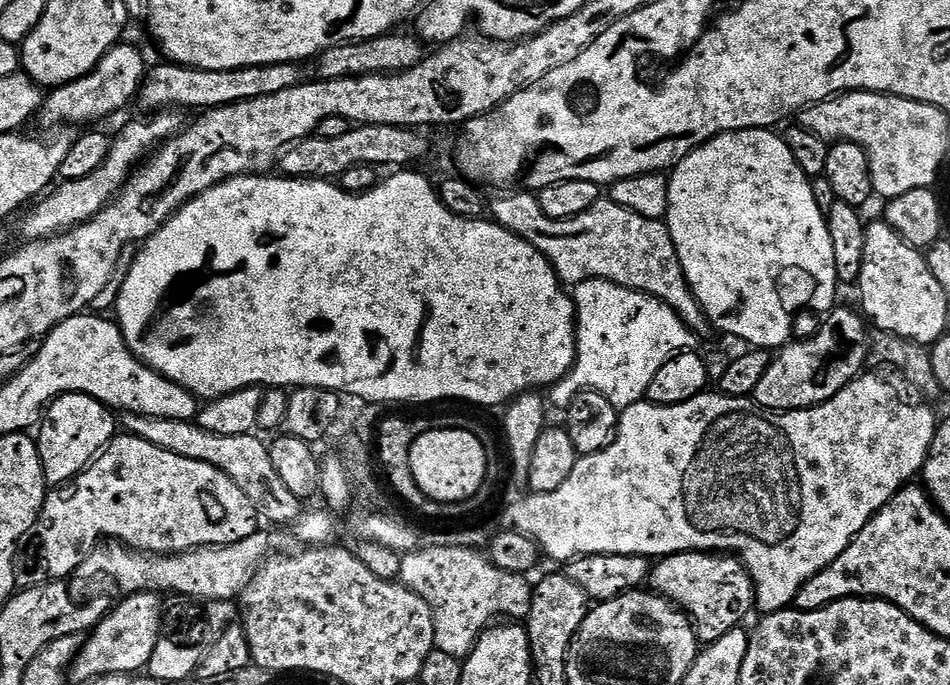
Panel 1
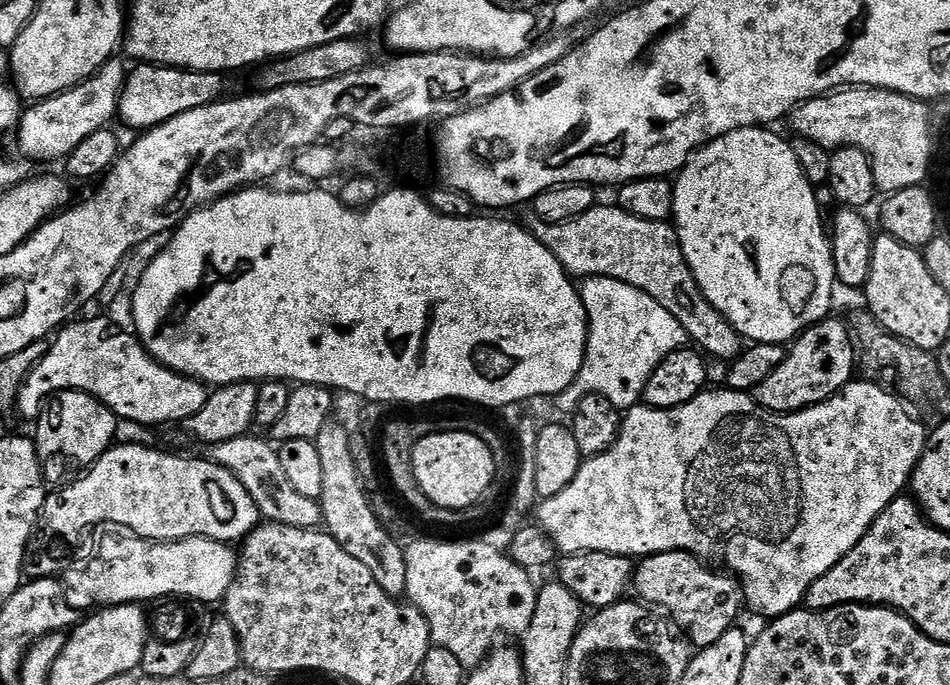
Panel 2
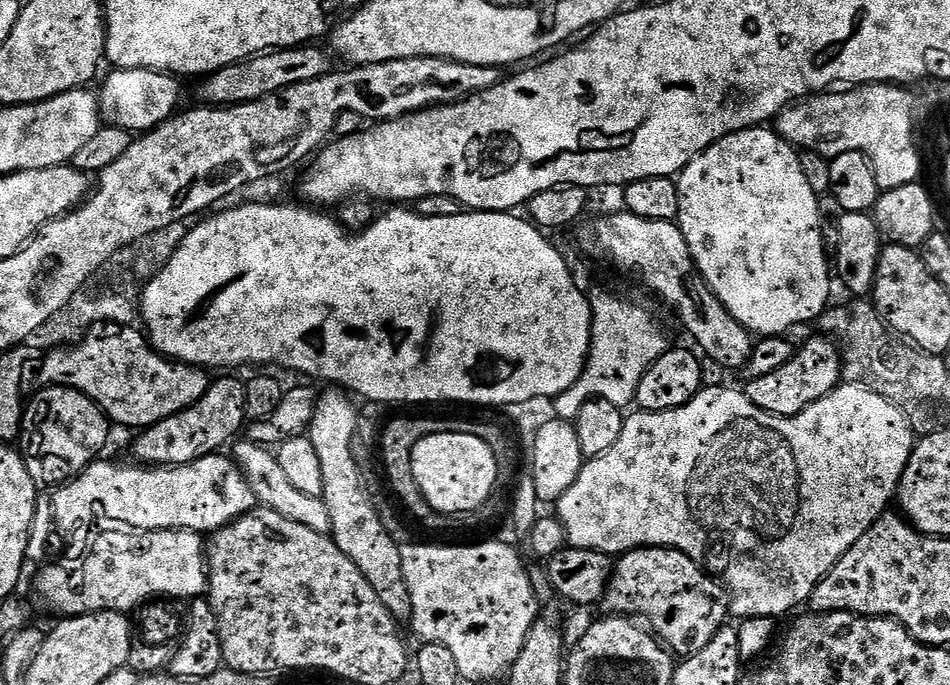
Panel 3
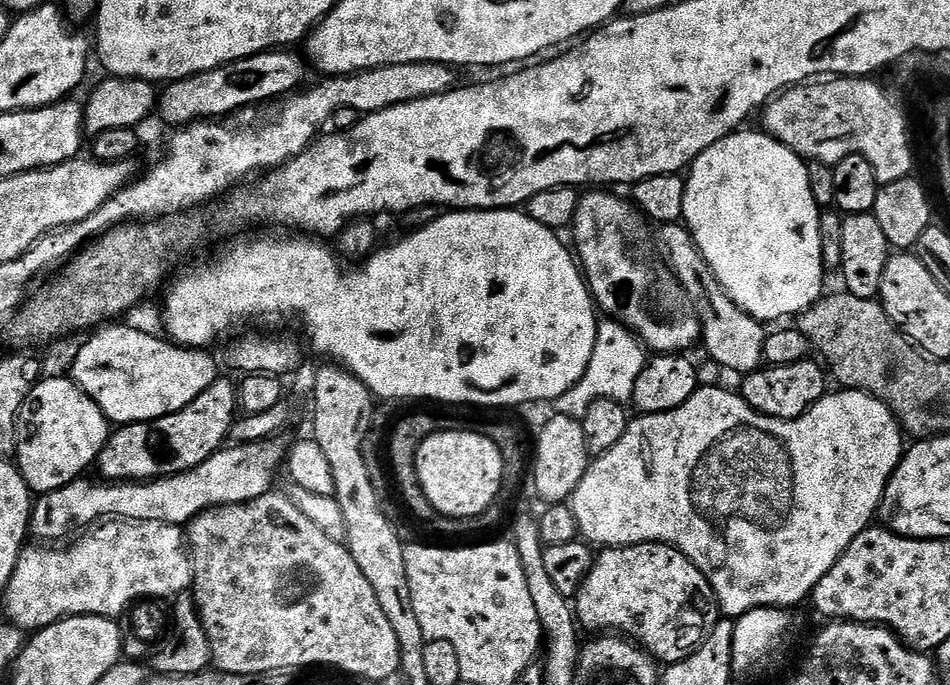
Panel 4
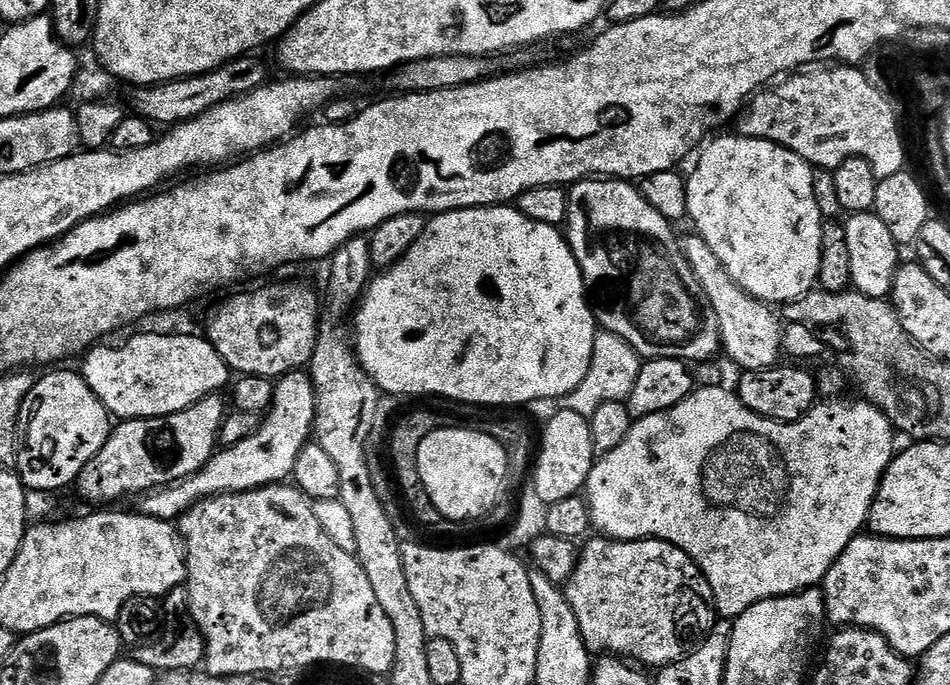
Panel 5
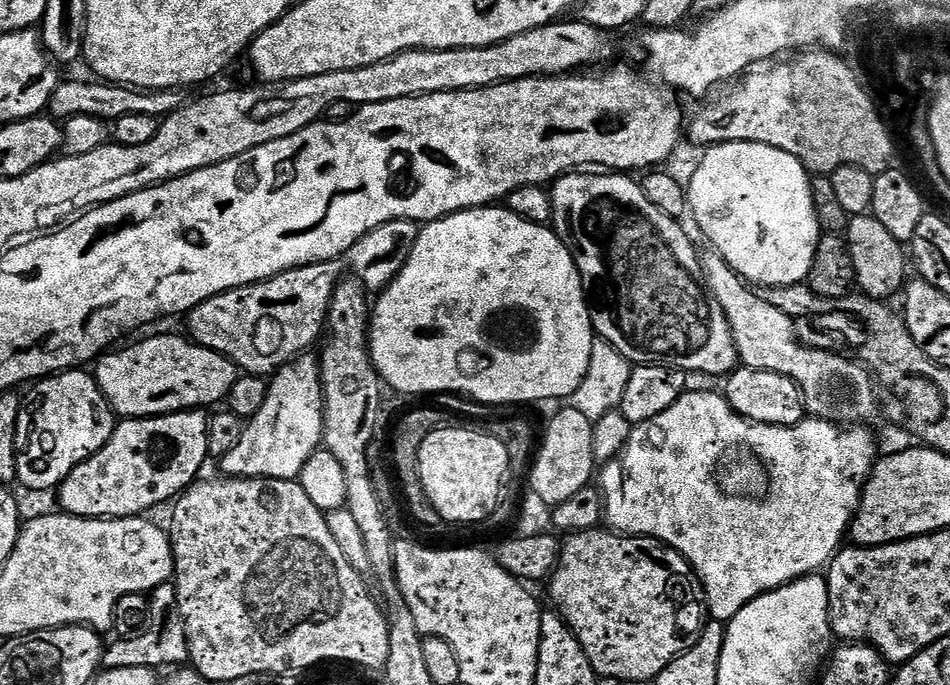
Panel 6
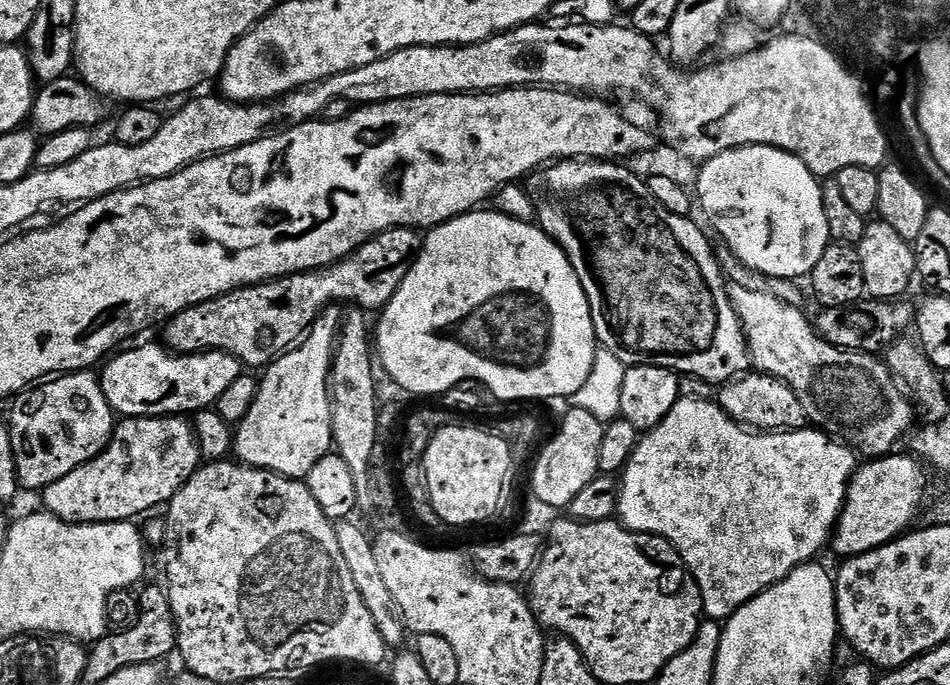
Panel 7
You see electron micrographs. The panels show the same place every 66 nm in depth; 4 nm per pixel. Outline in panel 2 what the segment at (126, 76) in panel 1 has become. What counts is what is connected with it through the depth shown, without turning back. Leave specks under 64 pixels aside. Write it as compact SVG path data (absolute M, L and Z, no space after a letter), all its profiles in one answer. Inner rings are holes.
M120 58L107 60L95 76L75 84L57 96L33 103L23 109L20 123L15 129L16 144L20 147L19 155L32 160L63 161L94 130L106 128L117 119L120 106L120 91L124 89L126 67Z

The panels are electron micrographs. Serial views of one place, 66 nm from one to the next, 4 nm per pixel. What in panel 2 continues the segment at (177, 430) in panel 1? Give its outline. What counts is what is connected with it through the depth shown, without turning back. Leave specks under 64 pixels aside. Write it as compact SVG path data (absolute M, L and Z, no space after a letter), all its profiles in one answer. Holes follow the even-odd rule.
M245 434L221 444L211 445L206 452L207 459L230 470L230 474L234 474L234 478L242 482L242 486L246 486L246 494L254 498L265 521L295 528L319 529L324 523L319 503L294 490L294 485L287 480L286 473L282 470L282 462L278 462L276 448L267 439L259 440L252 435Z

